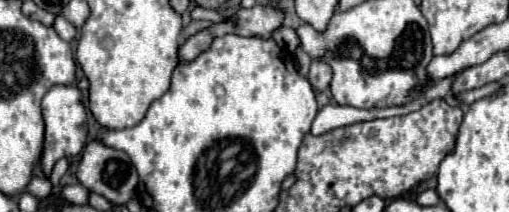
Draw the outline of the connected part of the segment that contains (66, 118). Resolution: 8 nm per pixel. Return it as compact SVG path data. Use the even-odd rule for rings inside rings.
M55 85L51 87L41 103L43 109L43 121L45 121L45 141L43 141L43 153L39 159L39 165L43 167L45 177L51 177L53 165L61 157L75 157L85 141L87 141L87 111L83 103L83 95L75 85Z

